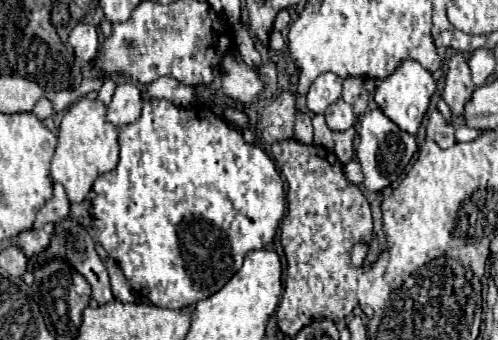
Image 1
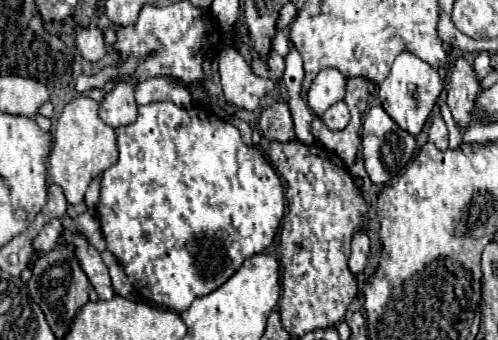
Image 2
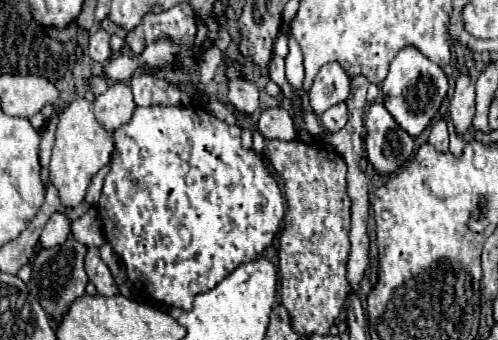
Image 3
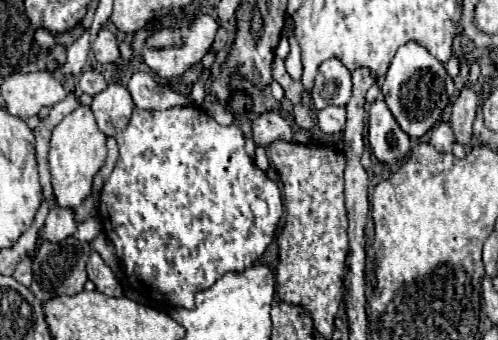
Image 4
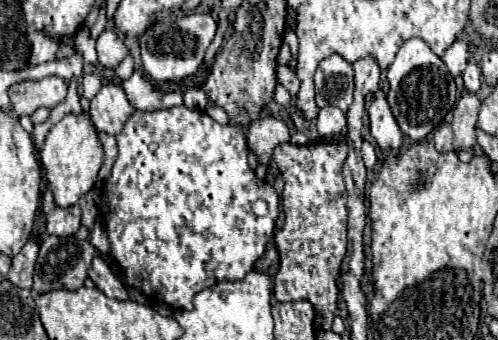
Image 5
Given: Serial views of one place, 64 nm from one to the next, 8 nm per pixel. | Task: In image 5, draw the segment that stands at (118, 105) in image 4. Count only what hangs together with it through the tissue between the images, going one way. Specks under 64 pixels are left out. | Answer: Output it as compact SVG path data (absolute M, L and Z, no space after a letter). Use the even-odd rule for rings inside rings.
M104 84L102 90L90 102L90 116L98 132L120 134L134 108L126 98L126 92L116 84Z

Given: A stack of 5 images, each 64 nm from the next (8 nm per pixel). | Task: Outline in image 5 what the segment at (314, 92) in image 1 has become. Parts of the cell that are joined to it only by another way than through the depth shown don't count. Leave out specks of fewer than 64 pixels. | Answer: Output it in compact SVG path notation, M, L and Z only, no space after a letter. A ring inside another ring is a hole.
M338 54L328 56L320 62L316 76L316 106L338 106L340 110L348 110L352 104L354 92L354 72L352 66Z

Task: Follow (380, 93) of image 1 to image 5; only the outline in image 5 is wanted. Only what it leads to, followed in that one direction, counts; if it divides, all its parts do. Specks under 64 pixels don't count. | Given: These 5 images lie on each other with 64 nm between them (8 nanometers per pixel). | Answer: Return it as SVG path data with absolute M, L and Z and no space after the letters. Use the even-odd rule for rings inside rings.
M412 38L404 42L386 70L386 80L382 82L382 90L392 108L392 114L400 126L400 130L412 140L418 142L426 138L444 118L444 114L452 108L448 86L454 82L446 64L424 44L420 38Z

